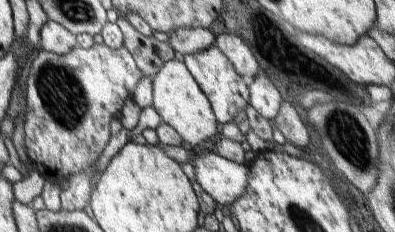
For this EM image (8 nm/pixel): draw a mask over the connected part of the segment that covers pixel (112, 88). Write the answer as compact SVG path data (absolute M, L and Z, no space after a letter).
M94 43L90 49L75 46L64 55L41 49L31 62L27 76L28 112L24 122L27 154L38 173L45 180L58 184L71 175L79 175L93 167L111 138L109 122L115 114L119 114L123 102L129 98L129 80L140 82L141 78L142 72L131 52L124 46L112 49L109 45Z

